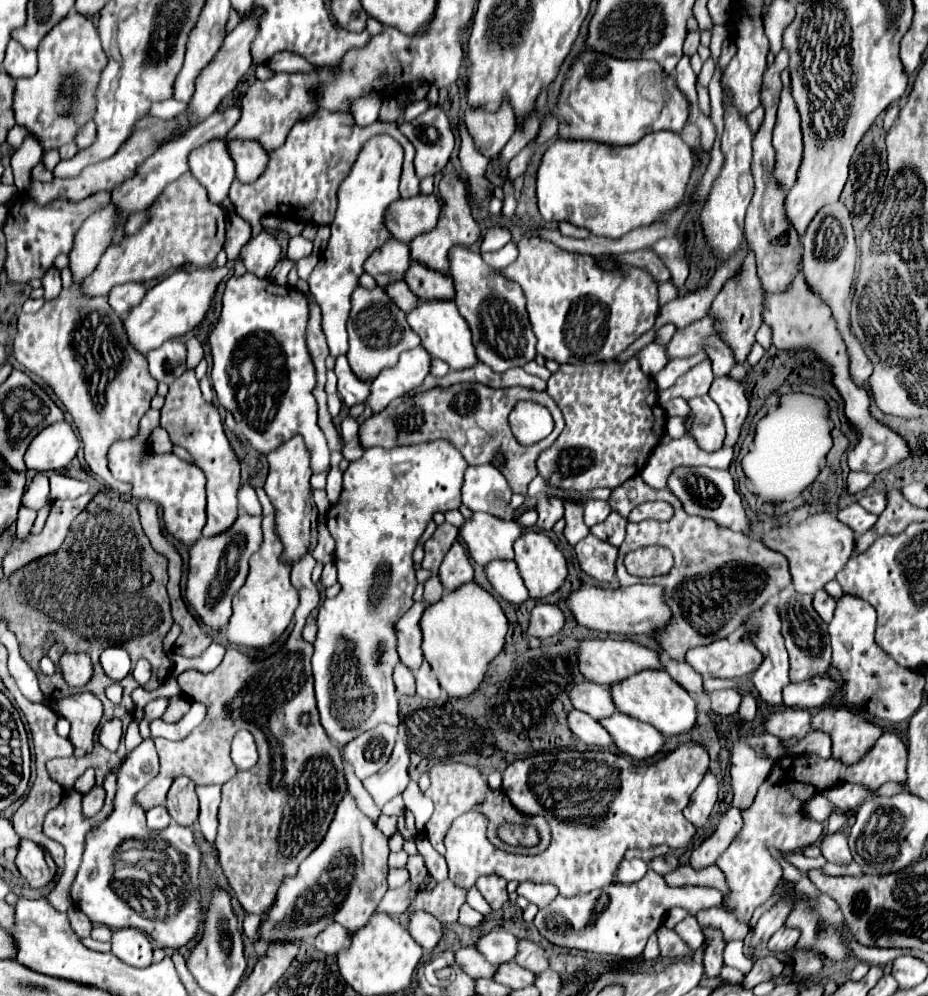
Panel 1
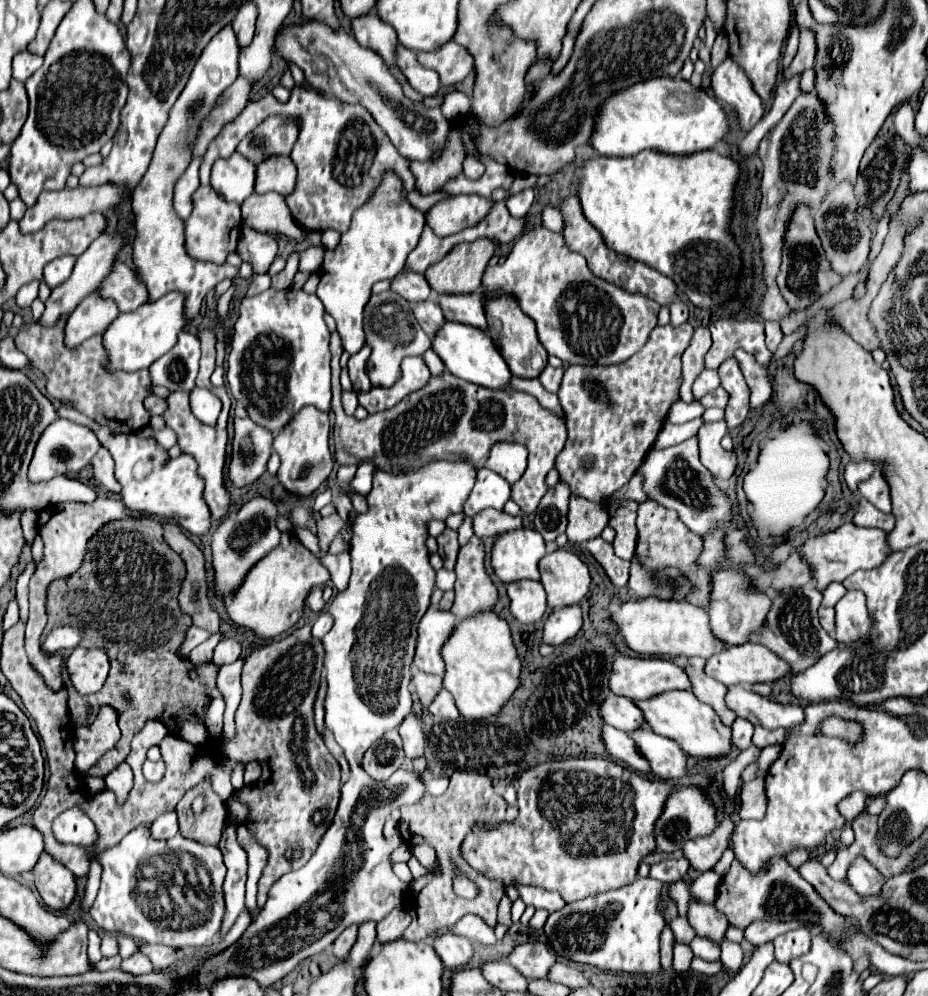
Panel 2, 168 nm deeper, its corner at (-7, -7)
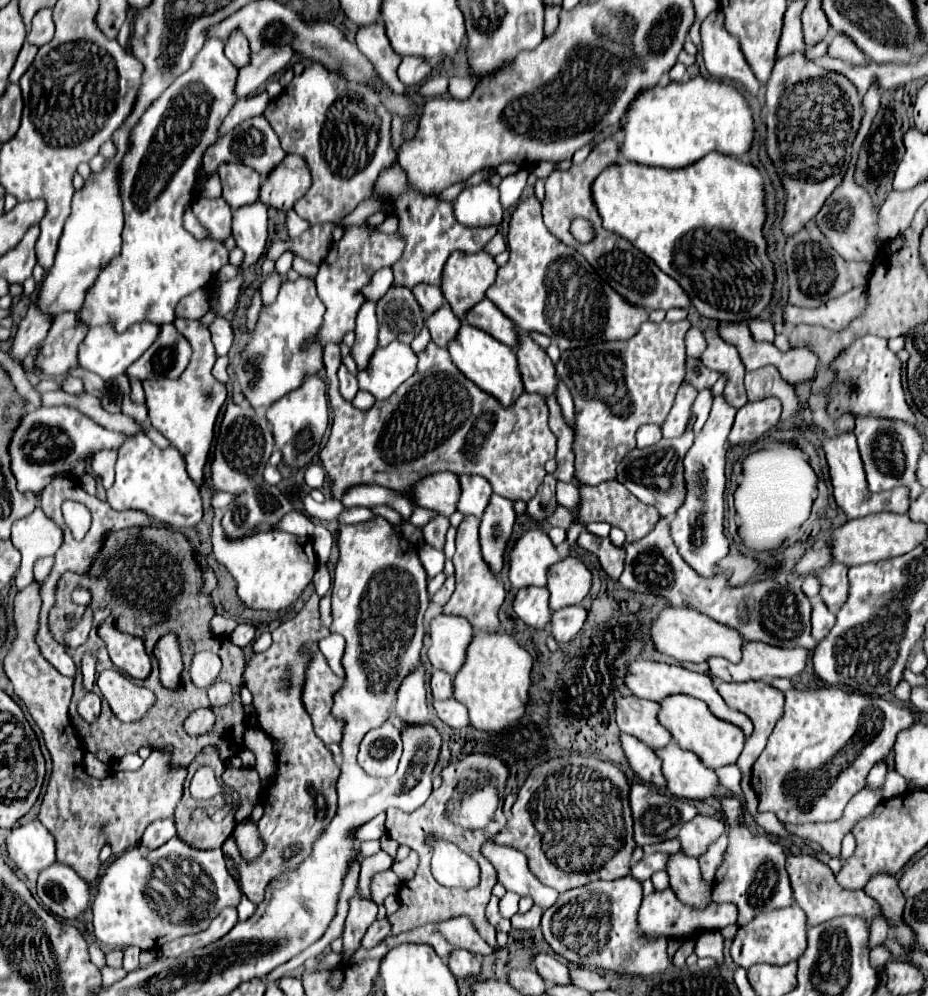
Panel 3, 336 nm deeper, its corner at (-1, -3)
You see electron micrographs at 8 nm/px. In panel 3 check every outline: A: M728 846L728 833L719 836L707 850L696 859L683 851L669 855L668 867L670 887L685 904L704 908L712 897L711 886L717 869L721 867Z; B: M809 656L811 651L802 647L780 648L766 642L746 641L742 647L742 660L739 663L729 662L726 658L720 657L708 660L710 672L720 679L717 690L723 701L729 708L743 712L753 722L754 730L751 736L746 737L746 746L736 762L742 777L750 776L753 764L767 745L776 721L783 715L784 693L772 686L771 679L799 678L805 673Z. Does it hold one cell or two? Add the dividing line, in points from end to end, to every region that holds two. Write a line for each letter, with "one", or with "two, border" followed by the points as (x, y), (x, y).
A: two, border (698, 859), (700, 875), (710, 886)
B: two, border (720, 681), (745, 681), (769, 681)

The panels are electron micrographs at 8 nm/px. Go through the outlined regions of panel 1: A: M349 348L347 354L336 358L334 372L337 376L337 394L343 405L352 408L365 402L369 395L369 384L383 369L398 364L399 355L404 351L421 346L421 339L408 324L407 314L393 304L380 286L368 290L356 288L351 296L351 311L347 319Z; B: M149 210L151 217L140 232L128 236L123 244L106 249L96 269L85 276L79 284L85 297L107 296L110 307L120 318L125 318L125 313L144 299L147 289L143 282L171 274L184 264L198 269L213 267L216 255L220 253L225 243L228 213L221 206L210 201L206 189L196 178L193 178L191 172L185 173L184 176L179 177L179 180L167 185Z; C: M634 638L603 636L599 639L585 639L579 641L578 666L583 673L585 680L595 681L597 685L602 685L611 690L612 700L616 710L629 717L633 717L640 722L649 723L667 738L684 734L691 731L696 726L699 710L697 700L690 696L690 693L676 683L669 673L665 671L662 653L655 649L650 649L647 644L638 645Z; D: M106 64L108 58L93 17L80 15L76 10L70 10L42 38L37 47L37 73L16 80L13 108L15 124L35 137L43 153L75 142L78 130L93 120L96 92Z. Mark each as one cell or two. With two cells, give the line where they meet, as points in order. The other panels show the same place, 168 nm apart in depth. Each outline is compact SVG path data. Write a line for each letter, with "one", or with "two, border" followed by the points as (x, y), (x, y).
A: two, border (347, 354), (346, 358), (351, 369), (362, 380), (369, 383)
B: two, border (142, 283), (128, 281), (115, 284), (106, 293), (107, 295)
C: two, border (664, 670), (645, 669), (626, 679), (615, 682), (610, 688)
D: one

